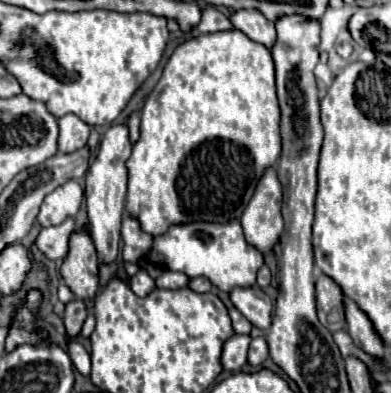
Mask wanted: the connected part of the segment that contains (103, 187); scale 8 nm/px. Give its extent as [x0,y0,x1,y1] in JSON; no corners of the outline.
[85,126,131,264]

